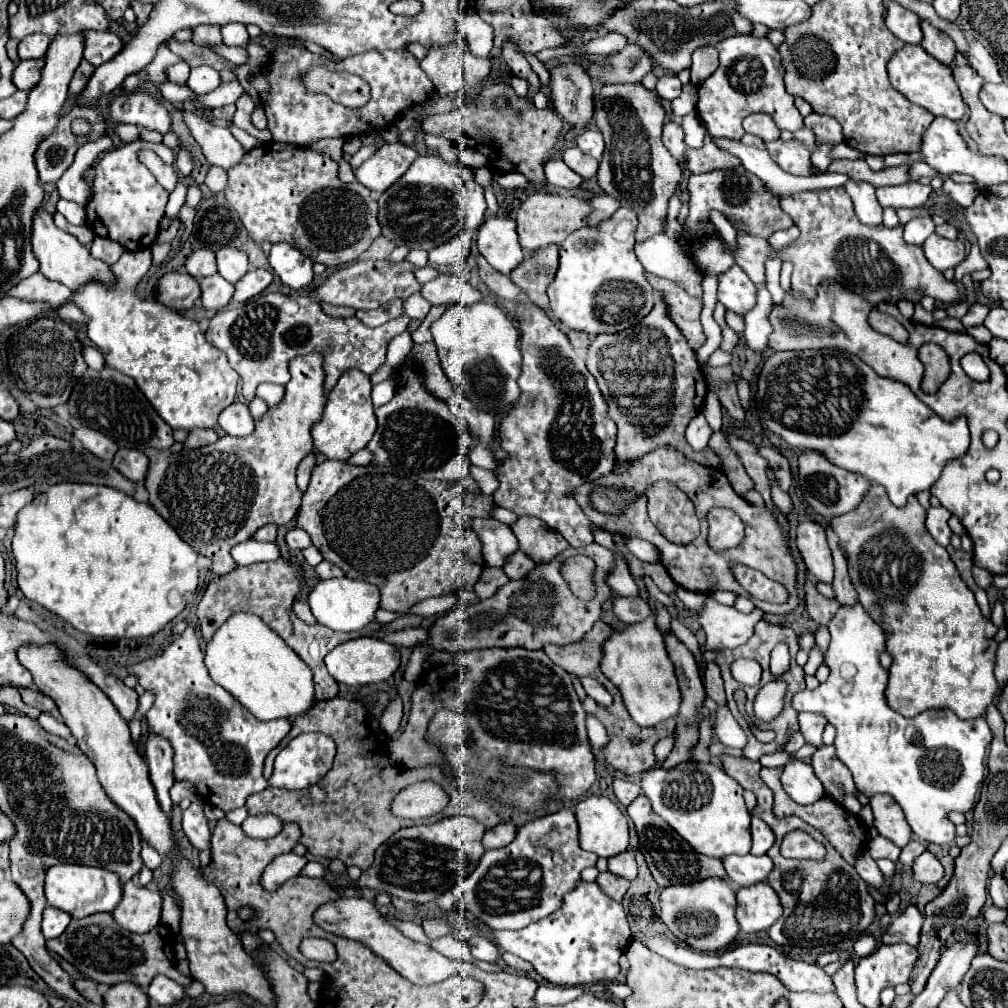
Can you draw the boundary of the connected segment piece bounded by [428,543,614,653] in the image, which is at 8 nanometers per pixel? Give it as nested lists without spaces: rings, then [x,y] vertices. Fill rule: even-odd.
[[[592,543],[584,549],[568,547],[560,557],[554,557],[550,563],[536,565],[528,577],[520,581],[508,581],[498,593],[490,599],[476,601],[464,605],[464,609],[454,609],[444,613],[430,629],[428,645],[448,651],[448,653],[464,653],[472,649],[488,649],[488,647],[524,647],[524,649],[542,649],[546,643],[566,645],[584,637],[592,629],[592,625],[600,619],[602,605],[614,597],[612,587],[606,583],[610,571],[614,569],[614,553],[598,543]],[[572,555],[588,555],[596,563],[594,583],[596,597],[592,601],[580,601],[572,595],[568,583],[560,575],[560,565],[566,557]]]

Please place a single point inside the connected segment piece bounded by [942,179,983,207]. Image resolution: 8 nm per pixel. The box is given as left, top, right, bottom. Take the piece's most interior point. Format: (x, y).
(964, 194)

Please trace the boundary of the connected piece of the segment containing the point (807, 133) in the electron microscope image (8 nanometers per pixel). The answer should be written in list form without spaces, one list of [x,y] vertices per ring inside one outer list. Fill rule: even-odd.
[[[800,129],[800,131],[796,131],[794,133],[794,137],[796,139],[800,139],[800,143],[804,143],[808,149],[810,149],[810,153],[814,153],[816,149],[818,149],[818,143],[816,143],[816,135],[810,131],[810,129]]]

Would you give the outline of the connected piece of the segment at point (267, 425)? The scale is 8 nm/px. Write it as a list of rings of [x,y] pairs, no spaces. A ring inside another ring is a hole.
[[[310,353],[290,361],[290,383],[282,403],[256,421],[256,431],[248,437],[224,435],[208,447],[180,453],[146,449],[150,471],[146,489],[152,507],[172,523],[174,531],[198,553],[212,561],[216,575],[226,575],[238,567],[230,549],[254,537],[266,523],[286,525],[298,511],[302,491],[296,485],[300,461],[314,451],[310,429],[320,421],[324,399],[322,355]]]

